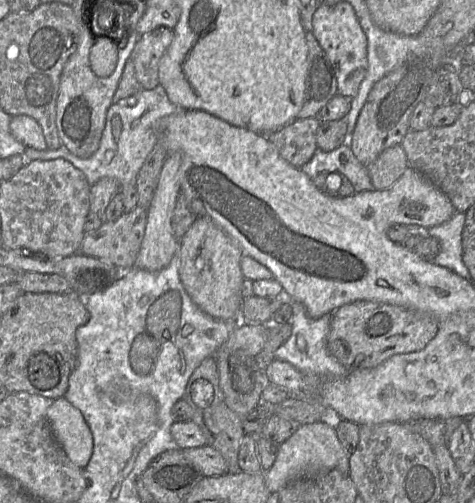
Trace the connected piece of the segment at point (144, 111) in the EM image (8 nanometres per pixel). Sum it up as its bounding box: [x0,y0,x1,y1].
[21,84,179,187]

